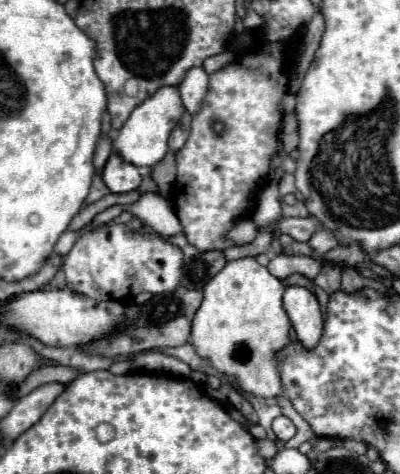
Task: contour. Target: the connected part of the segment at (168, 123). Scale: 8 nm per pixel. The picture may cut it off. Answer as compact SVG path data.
M160 87L154 95L150 95L146 101L142 101L128 117L128 121L118 131L118 137L114 139L114 151L124 157L124 161L144 167L144 165L156 165L166 155L166 141L170 137L170 131L178 125L178 121L184 115L184 103L180 97L178 87Z

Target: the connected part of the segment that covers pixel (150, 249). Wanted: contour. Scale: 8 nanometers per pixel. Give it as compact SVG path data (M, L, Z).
M104 225L84 233L64 257L64 273L72 291L92 299L124 301L142 291L164 293L180 285L182 251L156 235L128 233L126 225Z

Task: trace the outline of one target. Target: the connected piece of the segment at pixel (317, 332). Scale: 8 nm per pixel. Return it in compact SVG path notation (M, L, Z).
M290 285L284 293L284 311L290 317L296 341L302 343L304 349L314 349L324 329L318 299L306 287Z

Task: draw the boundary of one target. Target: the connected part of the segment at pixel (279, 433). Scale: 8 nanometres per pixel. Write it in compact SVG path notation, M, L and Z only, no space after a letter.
M276 417L272 423L272 431L276 433L276 437L280 437L280 441L288 441L290 437L294 437L296 427L292 425L292 421L288 417Z

